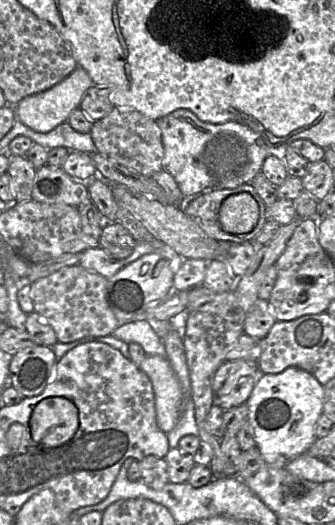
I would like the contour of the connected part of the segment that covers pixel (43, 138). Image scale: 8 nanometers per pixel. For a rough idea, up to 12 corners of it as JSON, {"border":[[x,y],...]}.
{"border":[[67,121],[47,133],[28,126],[23,136],[47,149],[98,152],[90,133]]}

